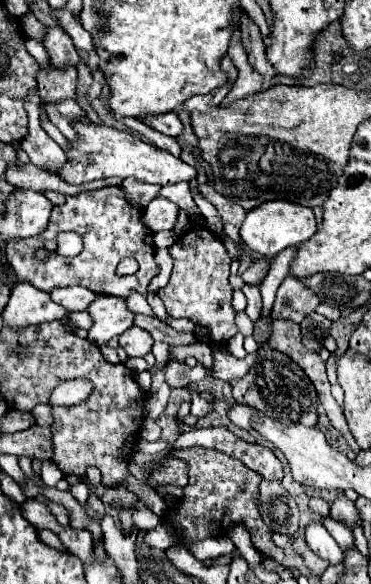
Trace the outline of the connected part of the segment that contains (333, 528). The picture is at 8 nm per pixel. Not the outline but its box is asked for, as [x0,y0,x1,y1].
[323,517,354,551]

